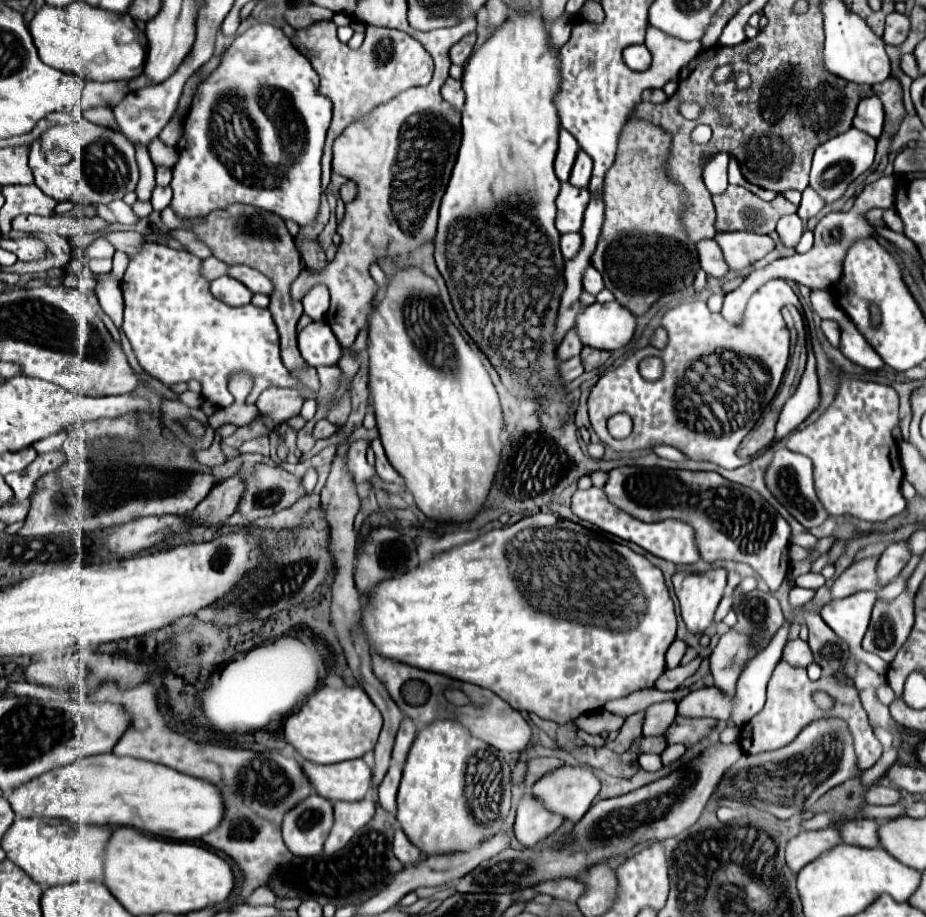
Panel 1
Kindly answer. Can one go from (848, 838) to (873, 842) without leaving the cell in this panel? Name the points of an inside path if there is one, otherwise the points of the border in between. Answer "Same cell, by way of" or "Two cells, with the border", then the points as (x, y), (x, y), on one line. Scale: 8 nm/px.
Same cell, by way of (860, 832)

